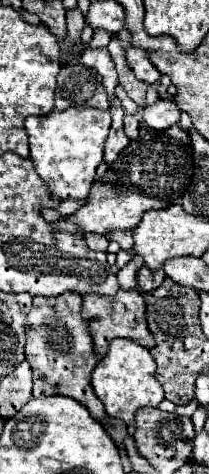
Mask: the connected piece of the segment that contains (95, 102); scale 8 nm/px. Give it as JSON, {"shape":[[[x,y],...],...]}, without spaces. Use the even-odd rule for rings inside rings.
{"shape":[[[81,63],[63,65],[57,75],[55,107],[59,111],[67,107],[95,107],[107,111],[109,101],[101,75]]]}

